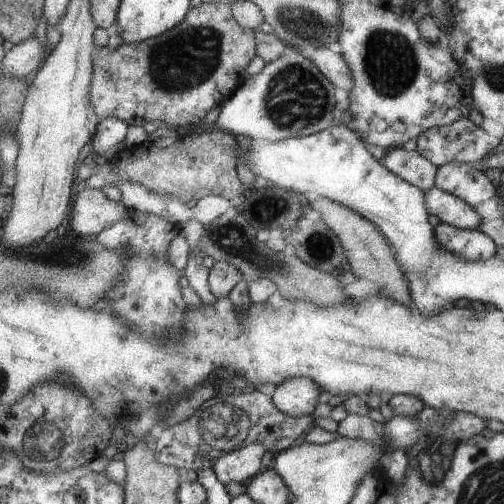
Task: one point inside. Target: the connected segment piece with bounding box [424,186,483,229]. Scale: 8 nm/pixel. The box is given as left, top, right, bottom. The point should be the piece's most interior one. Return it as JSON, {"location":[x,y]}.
{"location":[449,209]}

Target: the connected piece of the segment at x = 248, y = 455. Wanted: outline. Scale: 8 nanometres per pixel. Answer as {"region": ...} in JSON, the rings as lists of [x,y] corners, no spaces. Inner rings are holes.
{"region":[[[252,443],[239,450],[227,452],[216,461],[214,470],[225,485],[229,482],[243,484],[245,480],[254,478],[260,472],[267,452],[268,448],[263,444]]]}

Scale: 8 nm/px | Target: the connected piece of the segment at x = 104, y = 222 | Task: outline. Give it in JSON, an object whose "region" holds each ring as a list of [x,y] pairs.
{"region":[[[82,189],[74,200],[69,226],[84,236],[99,236],[103,230],[121,220],[128,210],[123,202],[107,198],[103,190]]]}

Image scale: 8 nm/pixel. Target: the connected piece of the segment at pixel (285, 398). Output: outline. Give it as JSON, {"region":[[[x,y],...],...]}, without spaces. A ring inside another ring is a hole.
{"region":[[[296,377],[277,386],[272,400],[281,413],[302,418],[313,415],[319,404],[320,391],[312,379]]]}

